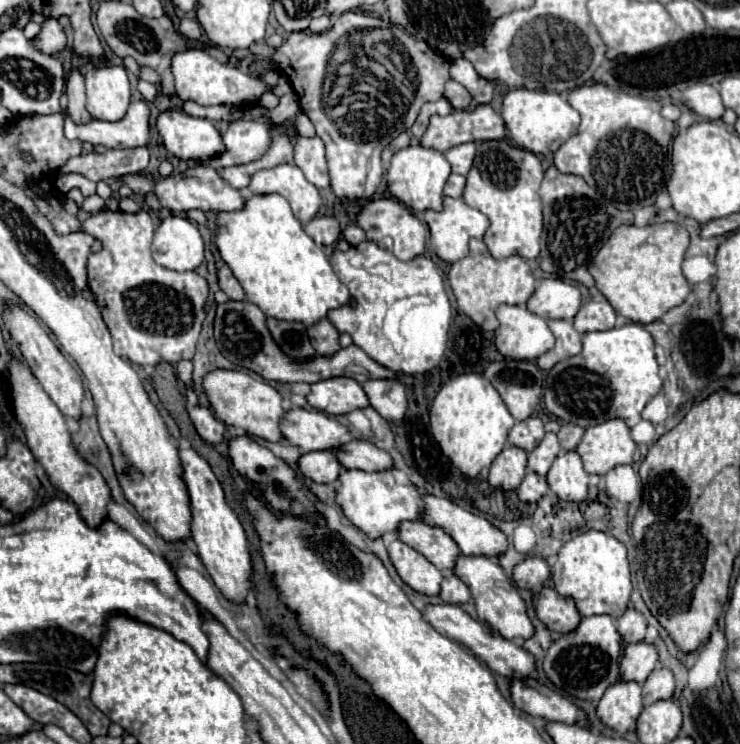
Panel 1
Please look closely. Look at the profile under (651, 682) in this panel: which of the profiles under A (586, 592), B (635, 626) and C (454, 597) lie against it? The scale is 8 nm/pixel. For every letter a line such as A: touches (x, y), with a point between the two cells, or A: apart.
A: apart
B: apart
C: apart

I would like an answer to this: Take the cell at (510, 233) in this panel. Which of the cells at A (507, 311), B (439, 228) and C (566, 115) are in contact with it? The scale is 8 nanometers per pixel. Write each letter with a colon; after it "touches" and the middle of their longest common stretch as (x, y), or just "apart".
A: apart
B: touches (479, 211)
C: touches (523, 147)

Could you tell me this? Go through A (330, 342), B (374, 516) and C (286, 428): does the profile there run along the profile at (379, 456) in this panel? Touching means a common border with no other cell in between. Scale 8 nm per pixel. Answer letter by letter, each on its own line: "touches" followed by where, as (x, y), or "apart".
A: apart
B: touches (365, 470)
C: touches (341, 444)

